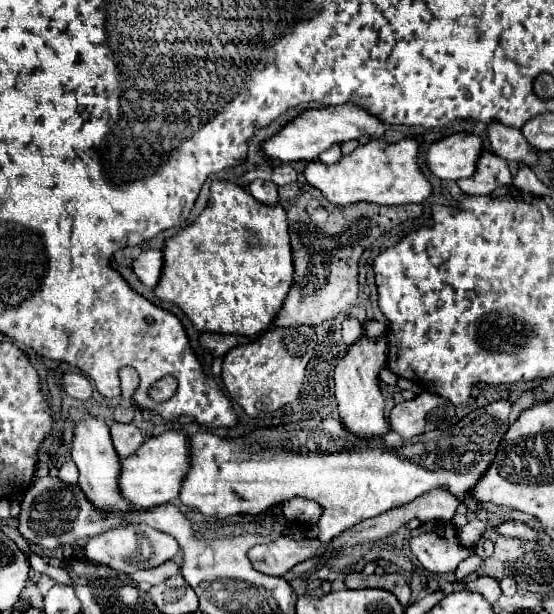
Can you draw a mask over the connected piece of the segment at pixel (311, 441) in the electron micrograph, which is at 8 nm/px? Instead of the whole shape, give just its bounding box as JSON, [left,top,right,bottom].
[180,400,512,544]

